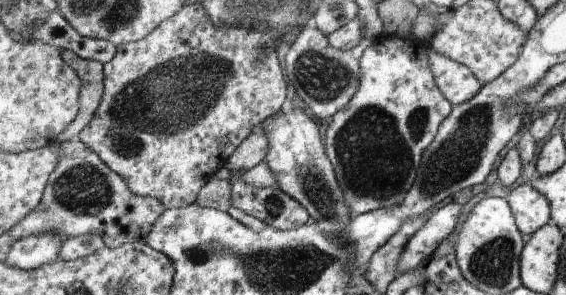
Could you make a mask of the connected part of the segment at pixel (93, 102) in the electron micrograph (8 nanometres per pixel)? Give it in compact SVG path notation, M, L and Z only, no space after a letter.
M65 52L64 61L80 76L82 91L80 94L80 115L73 121L60 141L65 143L79 138L83 129L94 119L97 109L102 105L104 95L104 65L96 60L82 59L74 52Z

